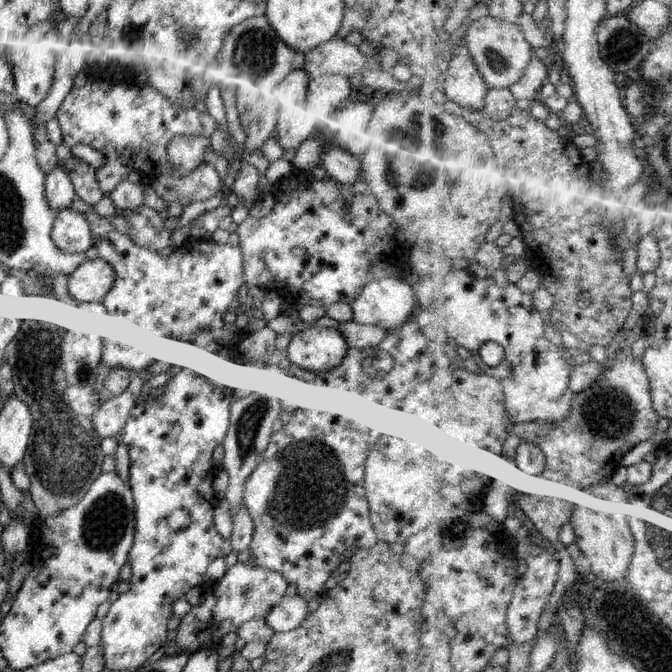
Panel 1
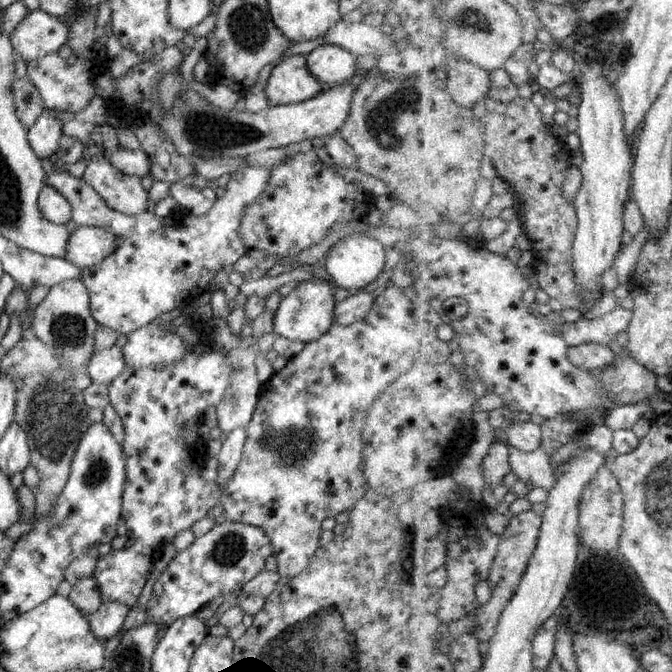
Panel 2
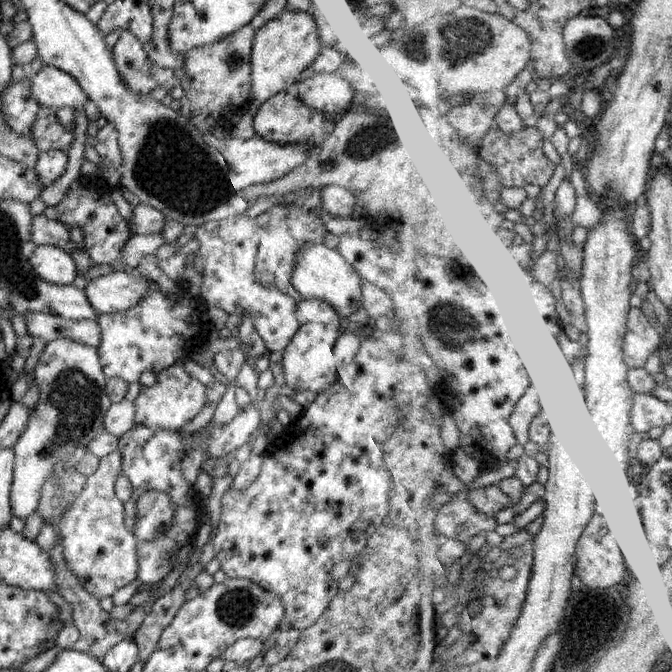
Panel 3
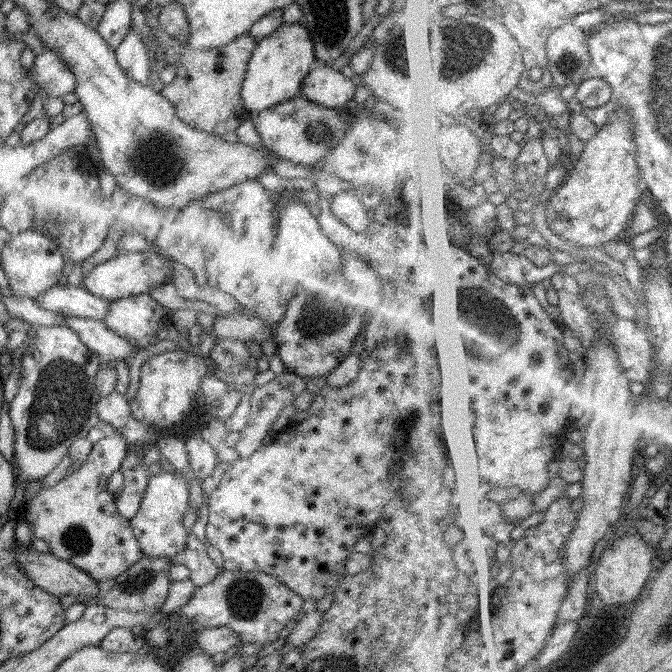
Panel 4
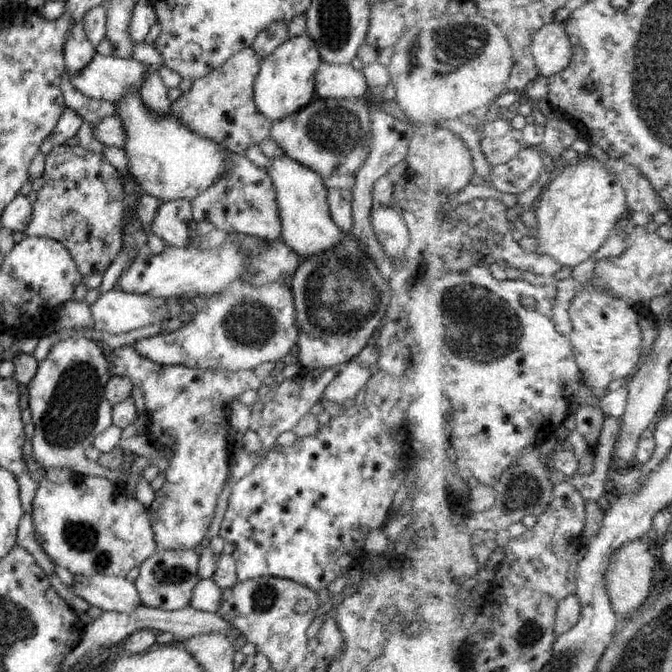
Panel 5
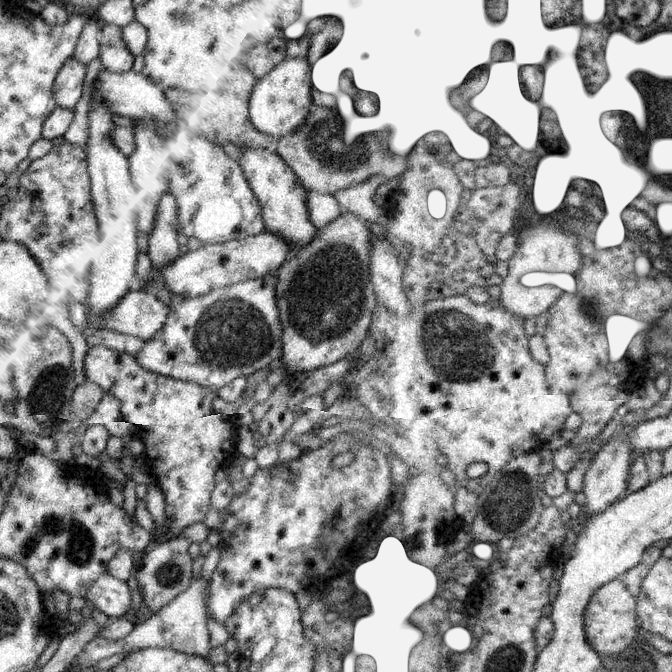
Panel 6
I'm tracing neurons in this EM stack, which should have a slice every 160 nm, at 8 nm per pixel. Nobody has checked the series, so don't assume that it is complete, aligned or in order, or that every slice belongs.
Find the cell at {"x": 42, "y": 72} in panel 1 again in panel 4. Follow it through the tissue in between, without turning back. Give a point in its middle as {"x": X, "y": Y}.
{"x": 49, "y": 75}

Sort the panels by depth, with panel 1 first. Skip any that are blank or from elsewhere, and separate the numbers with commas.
1, 2, 3, 4, 5, 6

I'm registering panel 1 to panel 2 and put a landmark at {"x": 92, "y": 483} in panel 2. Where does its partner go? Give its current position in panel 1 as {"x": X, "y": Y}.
{"x": 107, "y": 531}

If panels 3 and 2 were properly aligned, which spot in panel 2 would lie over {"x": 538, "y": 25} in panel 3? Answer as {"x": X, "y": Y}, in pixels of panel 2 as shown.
{"x": 529, "y": 5}

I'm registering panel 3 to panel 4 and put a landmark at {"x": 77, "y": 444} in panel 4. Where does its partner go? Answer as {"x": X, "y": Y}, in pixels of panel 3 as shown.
{"x": 82, "y": 455}

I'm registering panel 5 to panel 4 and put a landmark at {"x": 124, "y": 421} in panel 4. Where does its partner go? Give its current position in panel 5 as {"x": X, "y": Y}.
{"x": 141, "y": 425}

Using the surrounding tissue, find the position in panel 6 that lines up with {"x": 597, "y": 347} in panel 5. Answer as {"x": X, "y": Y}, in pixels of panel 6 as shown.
{"x": 575, "y": 375}

